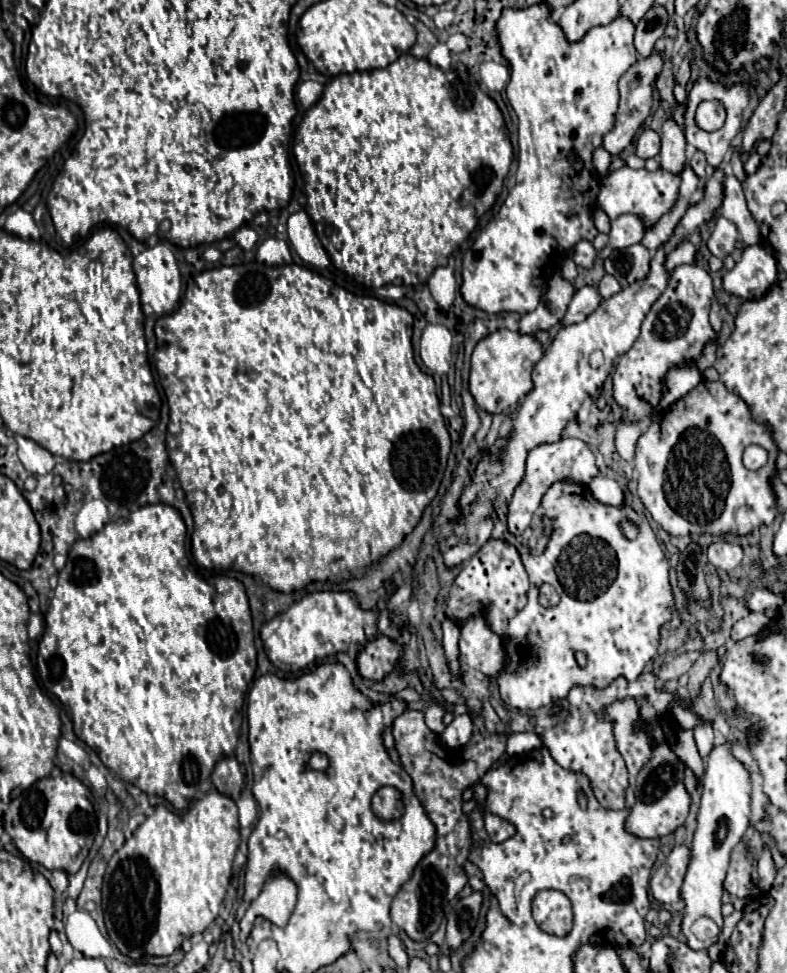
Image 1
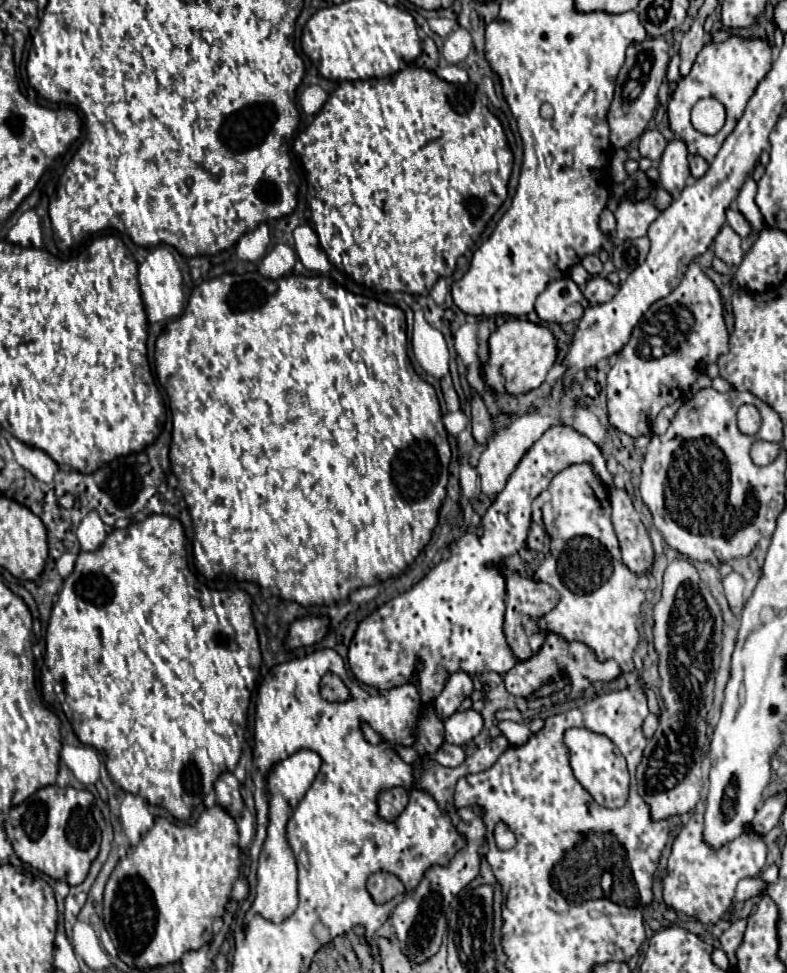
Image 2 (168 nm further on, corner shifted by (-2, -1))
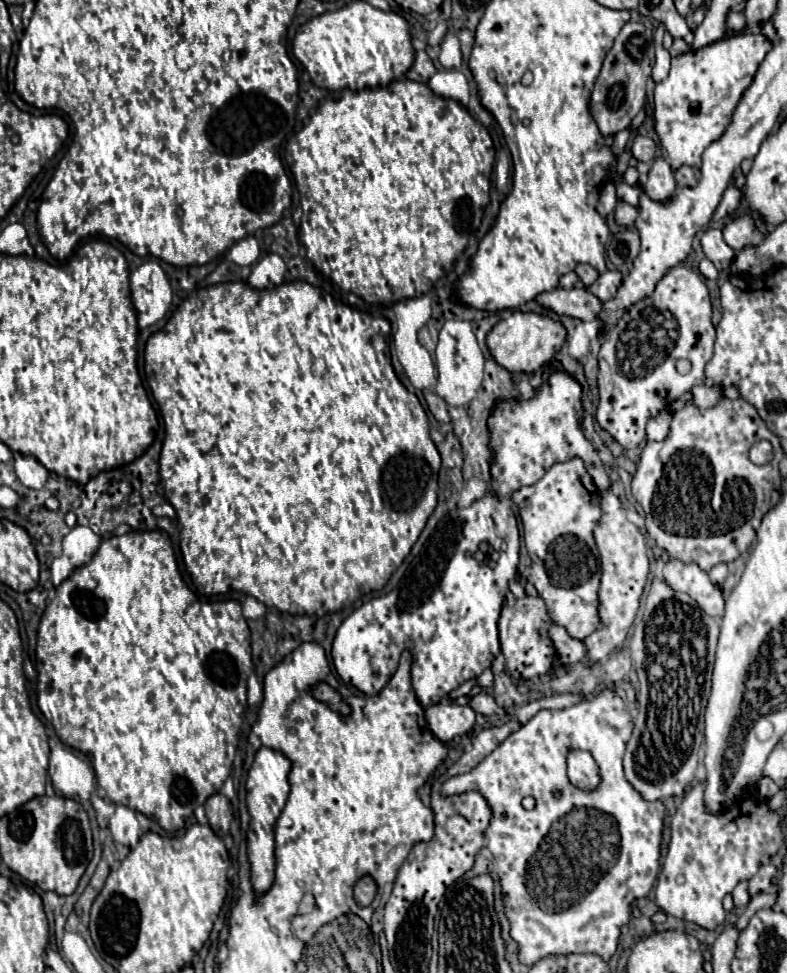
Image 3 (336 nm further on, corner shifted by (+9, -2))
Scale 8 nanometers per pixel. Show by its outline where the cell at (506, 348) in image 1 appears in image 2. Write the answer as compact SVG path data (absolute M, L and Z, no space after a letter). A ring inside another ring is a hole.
M509 320L489 338L489 362L483 366L483 378L499 394L523 394L541 386L555 360L557 338L547 326L531 320Z

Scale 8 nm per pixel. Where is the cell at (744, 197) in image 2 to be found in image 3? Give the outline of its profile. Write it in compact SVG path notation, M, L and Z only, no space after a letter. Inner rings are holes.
M730 185L714 213L714 221L720 221L732 213L736 213L740 209L740 203L742 203L742 191L736 187L736 185Z

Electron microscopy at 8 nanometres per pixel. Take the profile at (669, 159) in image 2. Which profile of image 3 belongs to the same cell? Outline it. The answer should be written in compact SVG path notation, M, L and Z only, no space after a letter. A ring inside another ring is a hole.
M664 157L654 159L648 179L644 183L644 193L654 201L666 201L674 193L674 189L676 189L676 179L668 161Z

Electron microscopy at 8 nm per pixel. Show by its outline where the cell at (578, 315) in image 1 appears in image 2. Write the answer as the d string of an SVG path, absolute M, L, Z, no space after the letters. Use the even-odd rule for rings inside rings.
M595 276L595 278L591 278L591 280L587 282L583 294L587 296L589 304L595 306L595 304L601 304L601 302L611 300L611 298L617 294L617 290L619 290L617 284L611 284L607 278Z

